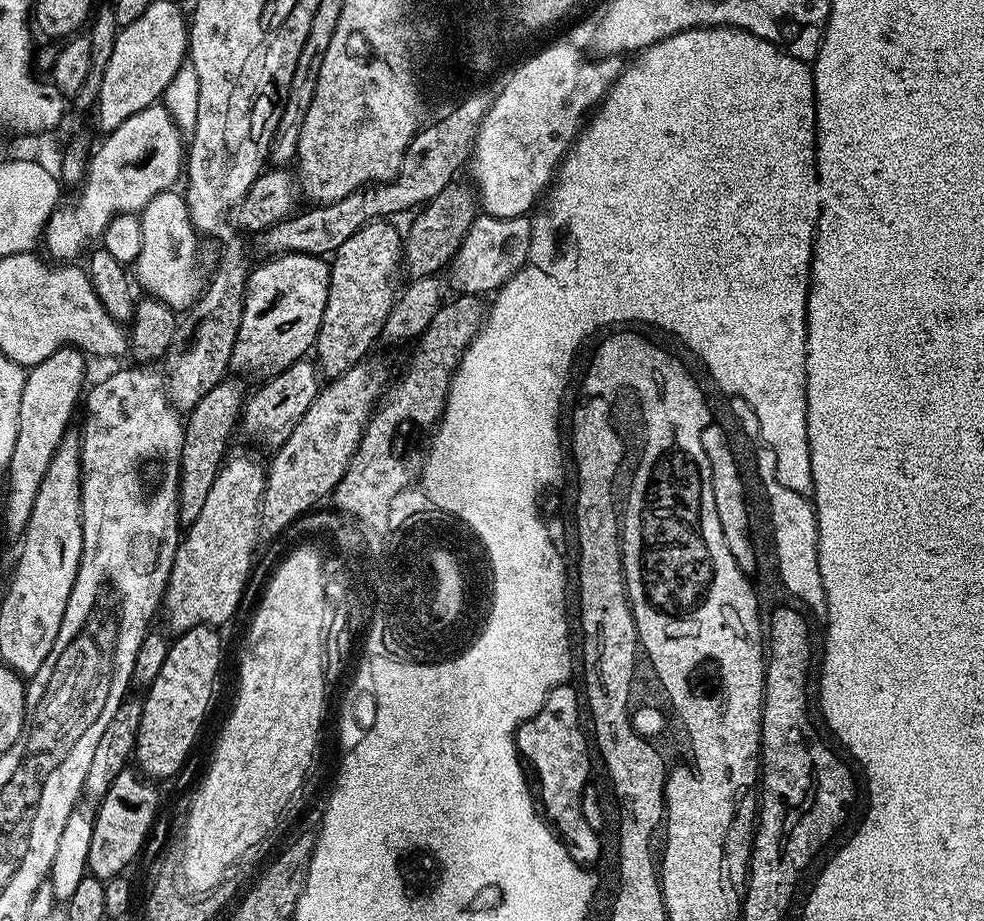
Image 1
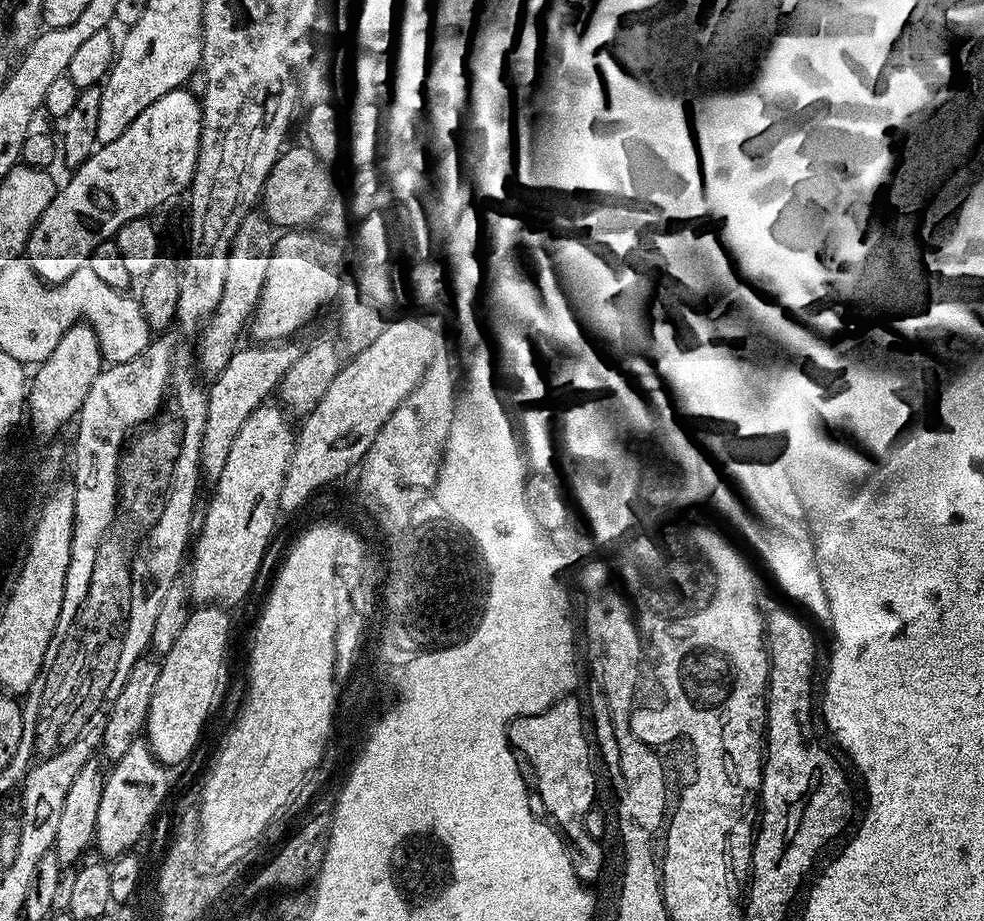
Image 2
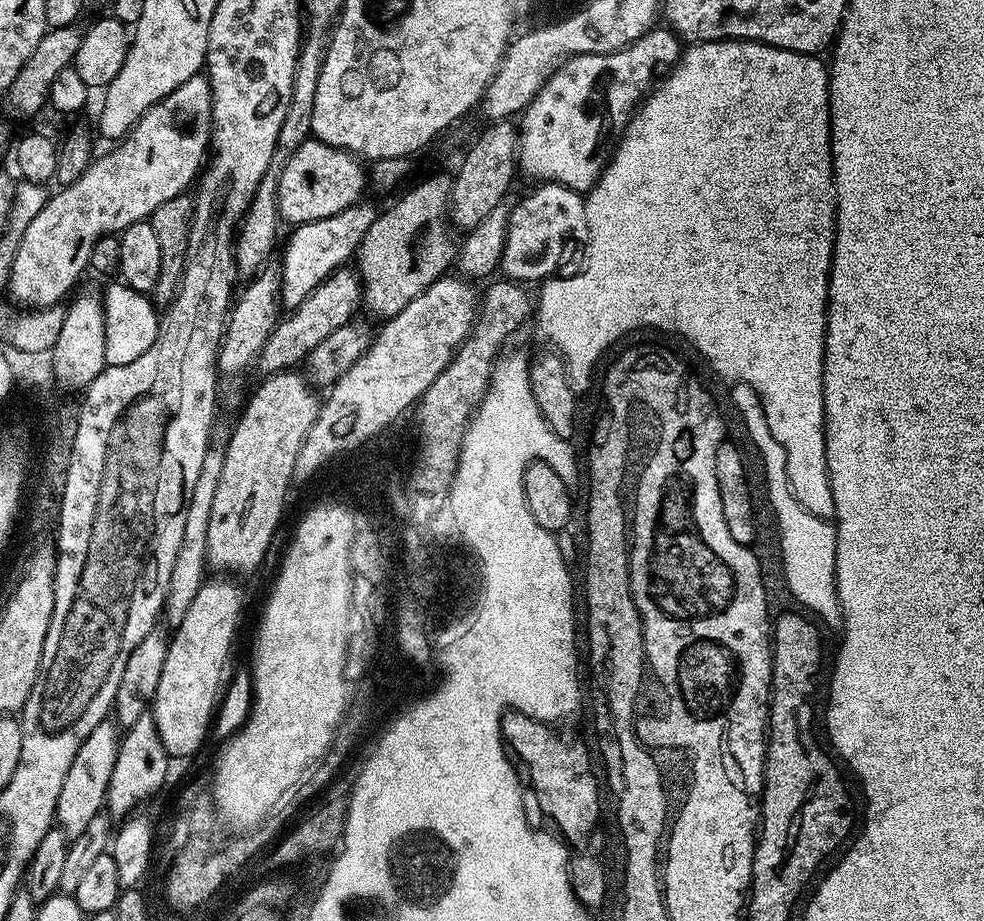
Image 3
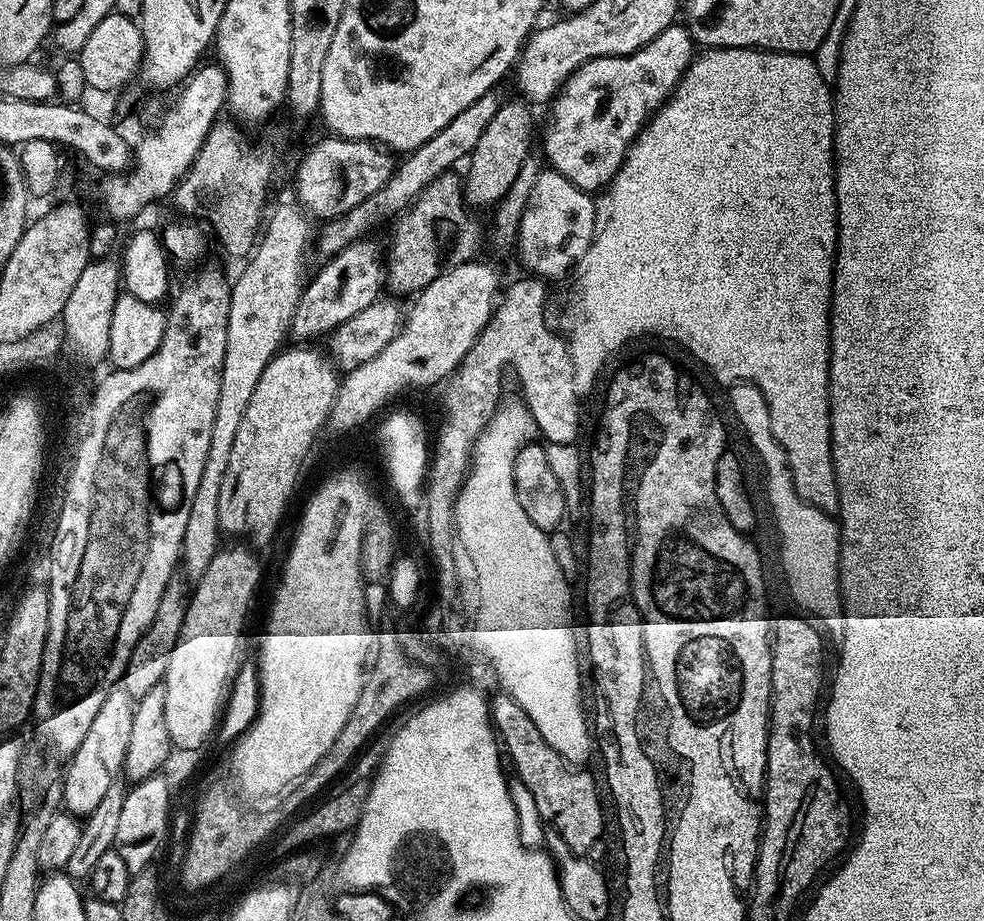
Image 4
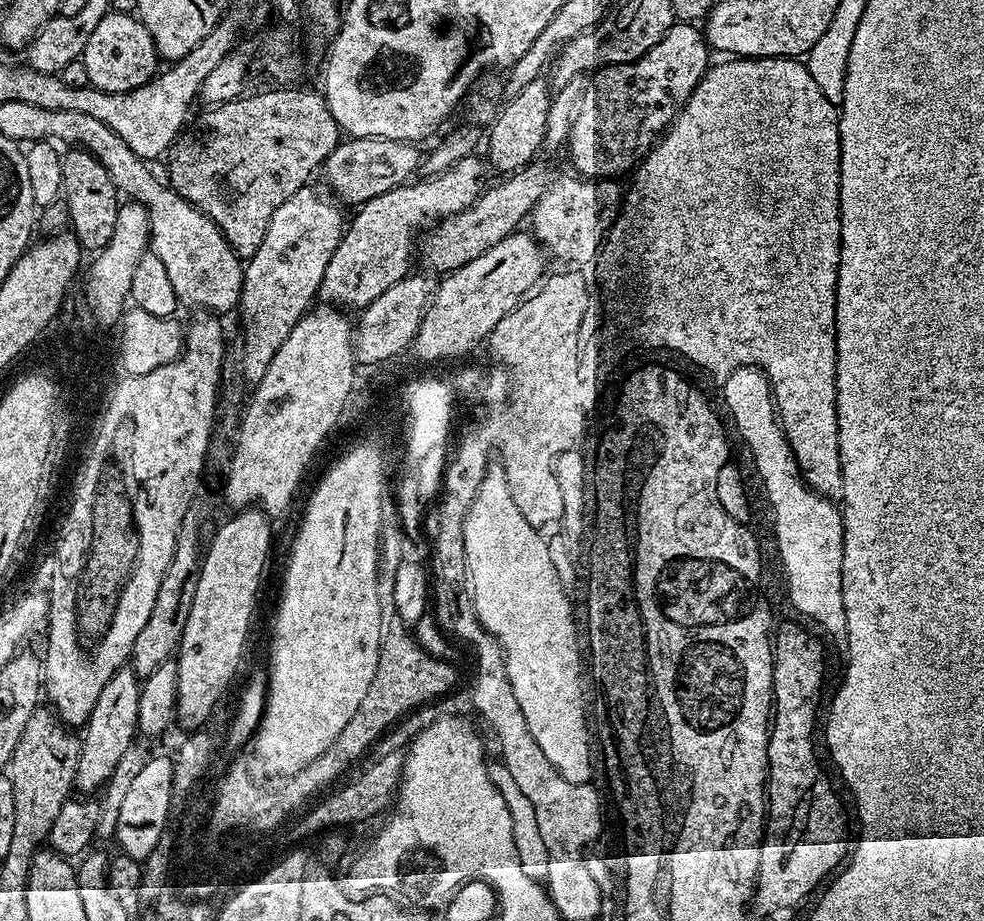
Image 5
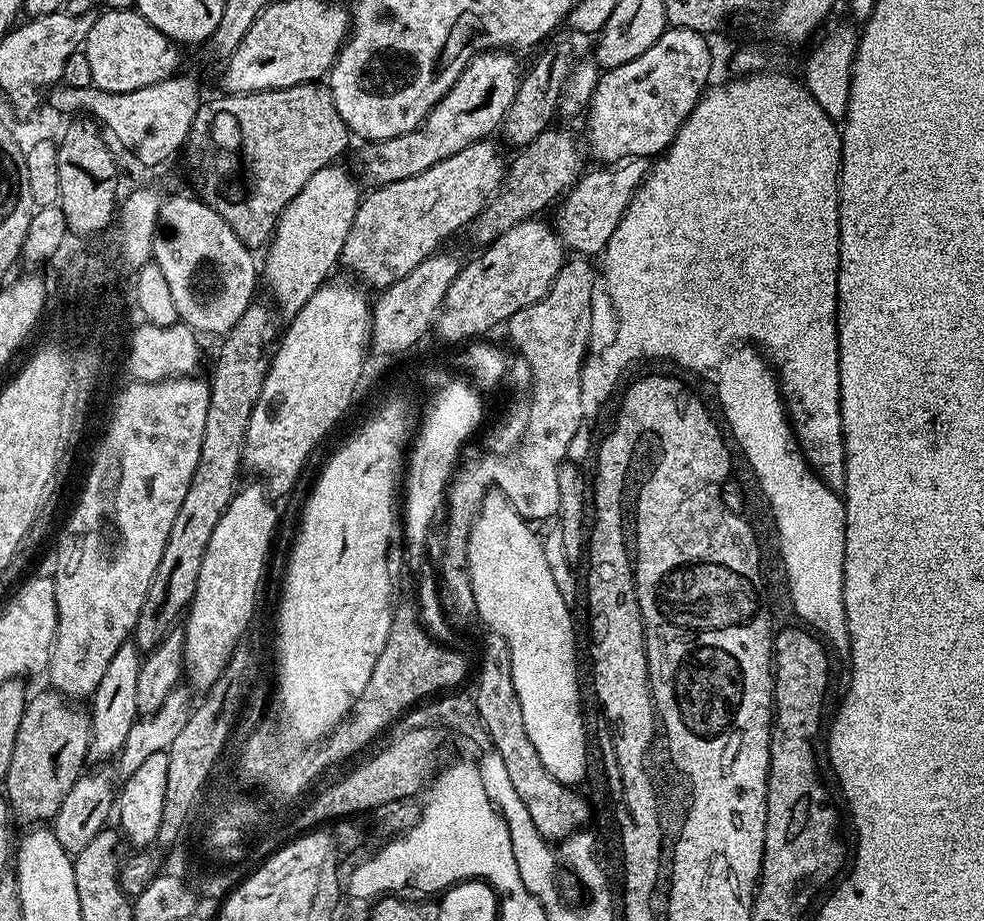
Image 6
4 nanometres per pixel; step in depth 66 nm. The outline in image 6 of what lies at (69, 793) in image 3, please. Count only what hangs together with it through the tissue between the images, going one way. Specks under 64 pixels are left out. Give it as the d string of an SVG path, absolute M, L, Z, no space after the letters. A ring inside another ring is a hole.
M129 642L118 646L118 654L110 658L110 666L106 666L106 674L102 674L102 682L98 682L95 692L92 693L90 697L92 737L88 747L89 761L108 762L116 758L122 750L130 728L136 723L138 719L138 670L141 659L142 653L135 643Z

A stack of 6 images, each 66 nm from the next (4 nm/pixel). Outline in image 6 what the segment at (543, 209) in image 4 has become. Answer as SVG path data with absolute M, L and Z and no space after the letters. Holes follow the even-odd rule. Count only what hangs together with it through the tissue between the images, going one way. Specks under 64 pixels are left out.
M635 156L633 160L625 160L611 166L597 167L597 172L585 171L576 185L565 192L555 205L556 220L554 227L564 242L565 249L574 251L584 258L592 258L603 253L608 245L609 233L618 230L618 222L622 222L622 214L635 198L636 191L644 183L650 164L643 156Z

